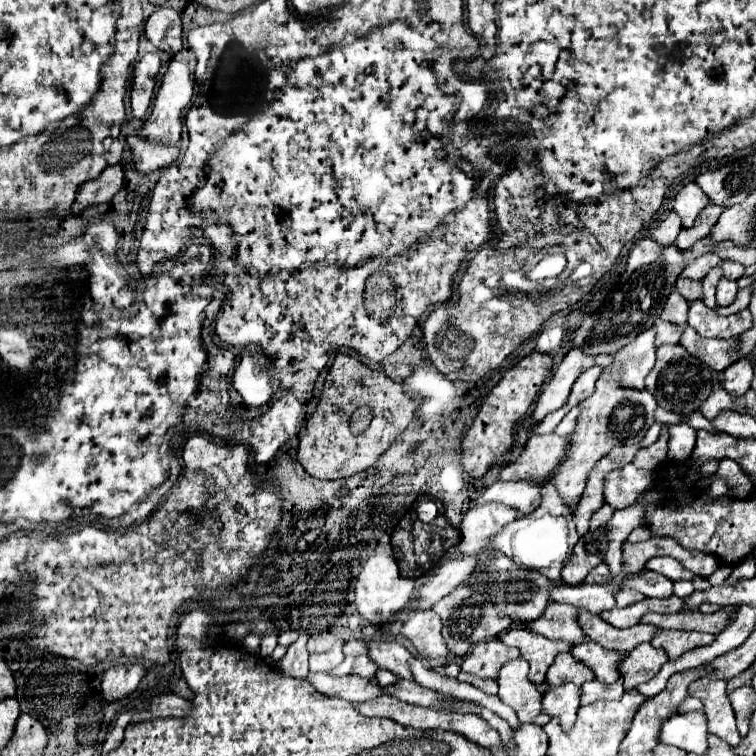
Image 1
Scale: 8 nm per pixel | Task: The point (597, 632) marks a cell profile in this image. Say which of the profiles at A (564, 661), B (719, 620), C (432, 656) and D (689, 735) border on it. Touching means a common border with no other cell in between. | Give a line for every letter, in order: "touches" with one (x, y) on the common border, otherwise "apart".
A: apart
B: touches (649, 624)
C: apart
D: apart

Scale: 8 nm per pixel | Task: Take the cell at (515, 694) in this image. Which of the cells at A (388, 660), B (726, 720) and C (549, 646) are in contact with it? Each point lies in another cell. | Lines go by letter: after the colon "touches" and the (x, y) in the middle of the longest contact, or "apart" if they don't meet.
A: apart
B: apart
C: touches (528, 670)

